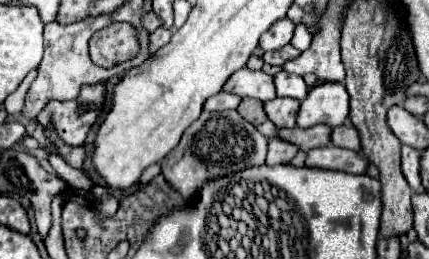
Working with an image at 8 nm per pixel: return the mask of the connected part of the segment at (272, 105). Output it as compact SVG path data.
M275 98L265 102L267 118L277 128L293 128L297 124L297 112L299 112L299 100L295 98Z

